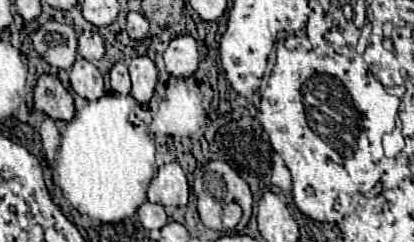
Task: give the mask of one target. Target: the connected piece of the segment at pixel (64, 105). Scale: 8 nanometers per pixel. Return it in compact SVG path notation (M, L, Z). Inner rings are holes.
M52 73L40 75L34 89L34 107L44 115L62 121L70 121L76 113L72 93Z

